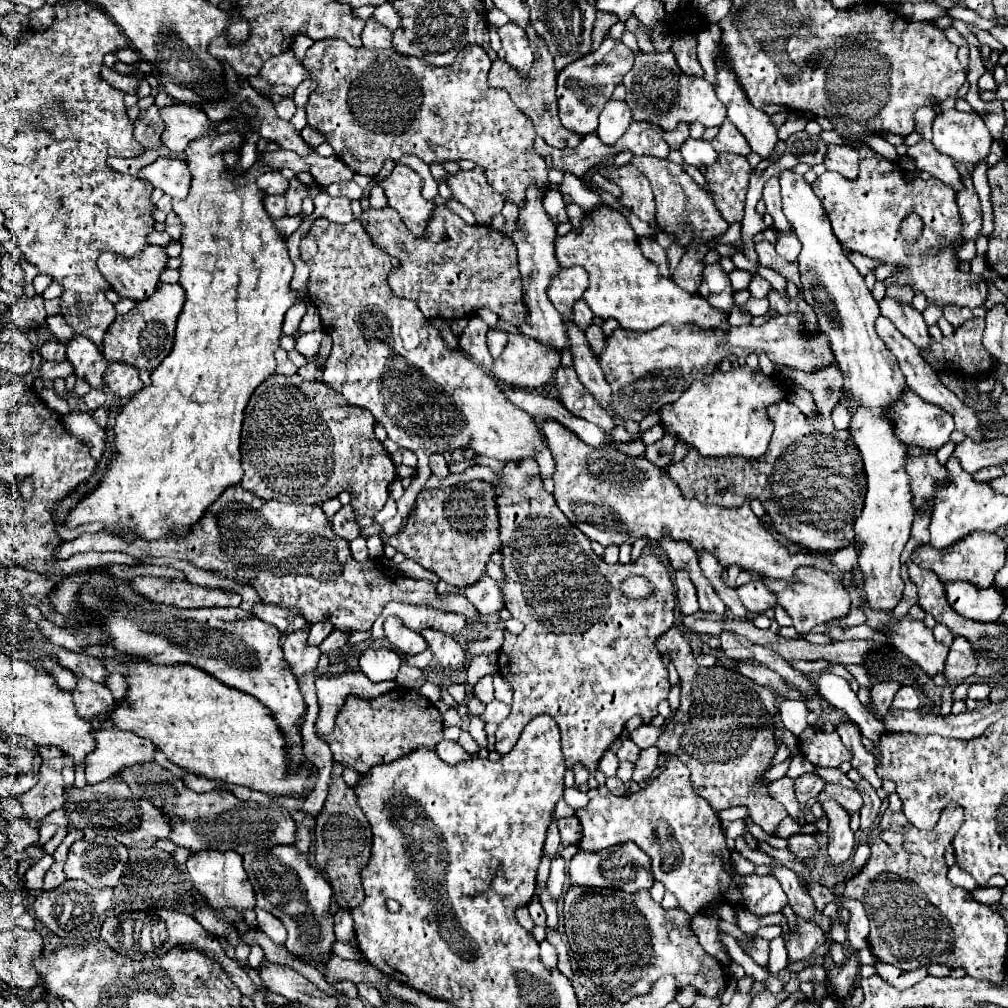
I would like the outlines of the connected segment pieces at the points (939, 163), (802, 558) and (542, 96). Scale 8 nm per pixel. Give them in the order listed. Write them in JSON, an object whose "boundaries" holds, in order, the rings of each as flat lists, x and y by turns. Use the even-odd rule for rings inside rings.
{"boundaries":[[[920,141,918,145,912,145,908,149,908,157,912,157,918,165,918,169,934,175,936,179,940,179,942,183,950,185,956,193,964,189,962,183,962,175,956,169,956,163,952,157,940,153,930,141]],[[546,421,542,425,542,433,550,443,550,451,556,461,554,499,560,511,586,537,604,547,622,545,624,541,634,543,640,537,658,543,662,531,668,529,672,539,686,539,694,549,708,549,724,567,740,565,758,575,764,573,774,579,790,581,794,579,796,567,812,565,840,577,840,571,826,557,806,551,790,553,786,545,780,545,764,527,764,521,752,513,750,499,738,509,704,505,700,501,686,499,676,483,668,475,660,477,660,473,656,473,656,465,644,457,624,455,612,445,606,445,604,449,584,445,576,433,564,429,564,425,556,421],[614,473,618,473,618,485,610,481]],[[538,41,538,61,534,61,534,67,530,69,528,77,520,77,518,73,512,73,510,65,505,59,496,59,492,61,490,73,488,73,488,81,492,87,500,87,506,89,512,97,512,101,518,105,518,109,530,117,534,121,536,133,552,147,564,149,566,147,575,148,582,136,568,131,562,127,560,119,558,119,558,103,556,103,556,69,554,69,554,61,552,55,548,53,548,49,544,49,544,43]]]}

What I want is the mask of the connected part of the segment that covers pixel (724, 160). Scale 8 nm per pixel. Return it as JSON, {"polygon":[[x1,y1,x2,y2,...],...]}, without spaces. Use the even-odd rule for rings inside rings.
{"polygon":[[722,153,718,155,716,165,708,167,704,173,714,205,728,223,740,221,744,217,744,197,750,171,752,167,748,165,746,157]]}

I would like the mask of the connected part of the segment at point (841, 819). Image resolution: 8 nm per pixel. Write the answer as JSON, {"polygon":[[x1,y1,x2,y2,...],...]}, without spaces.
{"polygon":[[824,803,822,809,828,815,828,855,834,863,844,863,854,851,850,813,838,803]]}

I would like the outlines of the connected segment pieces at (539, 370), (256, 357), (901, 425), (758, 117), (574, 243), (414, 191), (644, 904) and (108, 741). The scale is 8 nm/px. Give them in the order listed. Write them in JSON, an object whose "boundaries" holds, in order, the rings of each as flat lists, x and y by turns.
{"boundaries":[[[510,335,504,353,494,361,492,375,502,385,508,385,512,389,532,391,550,383,558,369,560,369,560,353,556,353,556,349,544,349,544,345,540,345,538,341,532,341,532,337,526,337,526,335]],[[224,133,220,137,208,135,188,147,186,157,192,173,190,193,186,199,172,199,174,213,184,225,180,239,180,285,186,291,186,303,178,315,174,347,152,371,154,383,136,393,118,413,112,459,100,483,66,515,64,527,68,529,100,523,112,535,120,535,116,529,126,527,146,541,184,539,224,489,238,485,242,479,240,429,244,405,254,389,274,373,274,351,280,343,284,315,306,293,290,287,294,265,288,257,284,237,264,211,264,193,256,189,256,183,234,187,234,175,240,173,238,165,230,171,220,157,224,149,240,147,242,141,234,133]],[[910,389,904,391,904,401,896,405,896,435,900,441,928,451,938,451,944,443,948,443,952,431,952,413,922,401]],[[718,43,718,49,716,49,716,57,714,57,714,65,716,65,716,95,718,99,726,105,728,109,728,119,738,127,738,131,746,137,746,141,750,143,752,151,756,151,758,155,762,157,770,157,774,147,776,147,776,141,778,141,778,135,776,135,776,127,774,123,770,121,770,117,756,109,754,105,750,105,748,97,746,97,746,91,740,87,738,79,736,79,736,73,732,69,732,63,728,61,728,55,726,55,726,45,724,43]],[[608,205,592,209,592,227,590,215,586,213,580,231,572,229,564,237,556,237,554,247,560,267,566,269,580,265,588,271,590,285,582,297,590,305,594,315,602,317,604,321,616,319,620,327,628,331,650,331,664,323,670,323,674,327,694,323,702,329,728,329,728,313,720,313,718,309,710,307,704,297,692,295,680,289,672,279,660,275,658,267,642,255,640,243,628,219,620,211,608,209]],[[396,163,392,173,380,181,380,187,388,197,388,205,400,213,404,225,416,237,422,237,434,203,422,197,420,177,408,165]],[[570,887,564,895,564,927,570,949,578,963,578,969,590,977,596,985,608,991,616,1001,626,1003,632,999,632,983,656,983,662,973,672,973,676,977,678,989,692,985,698,995,720,997,726,989,730,975,714,957,710,957,698,943,696,933,692,931,692,917,684,909,664,909,660,903,652,901,650,891,642,889,636,893,624,893,620,889,588,889,588,887]],[[96,729,94,731,96,749,86,757,86,779,88,783,106,781,114,771,124,769,136,763,154,761,158,747,138,737,132,731,112,729]]]}

